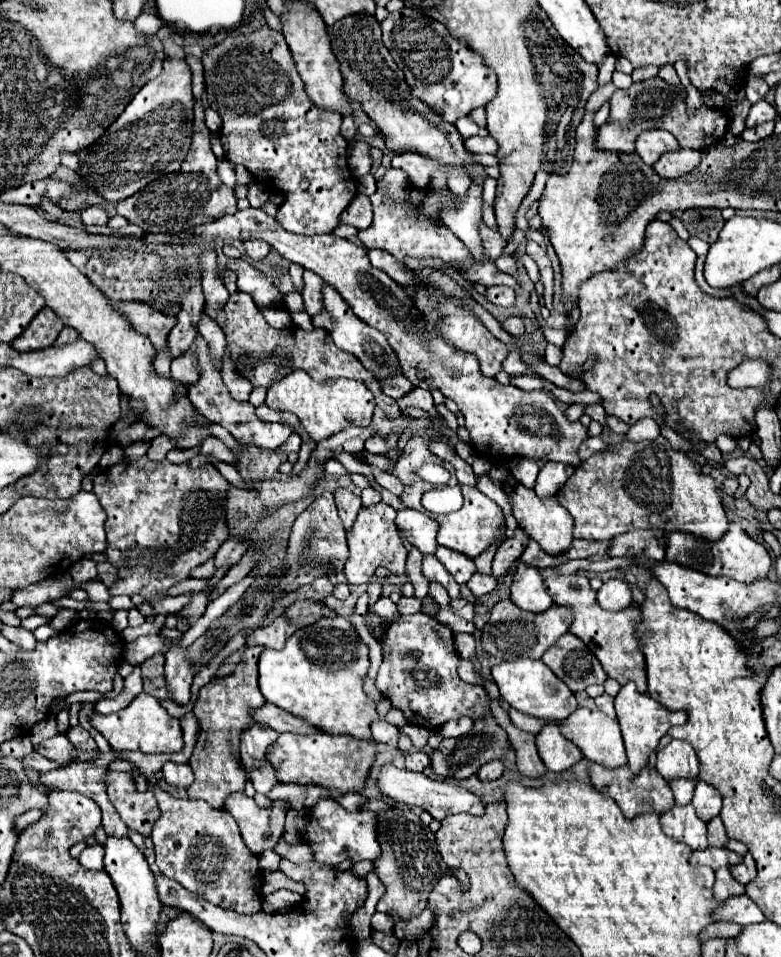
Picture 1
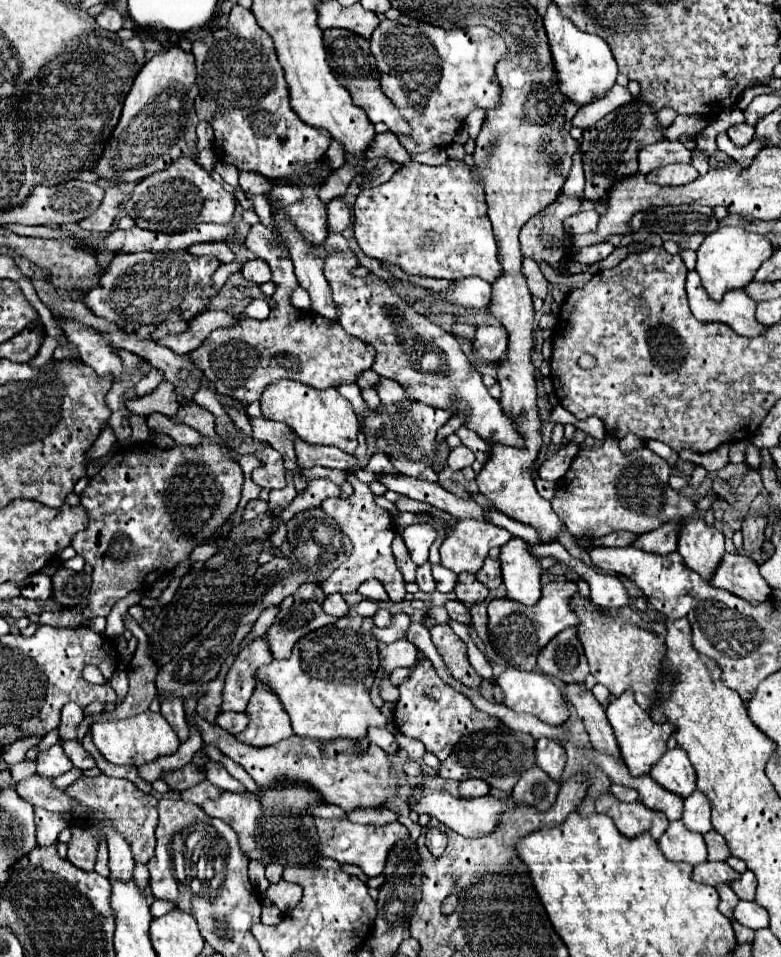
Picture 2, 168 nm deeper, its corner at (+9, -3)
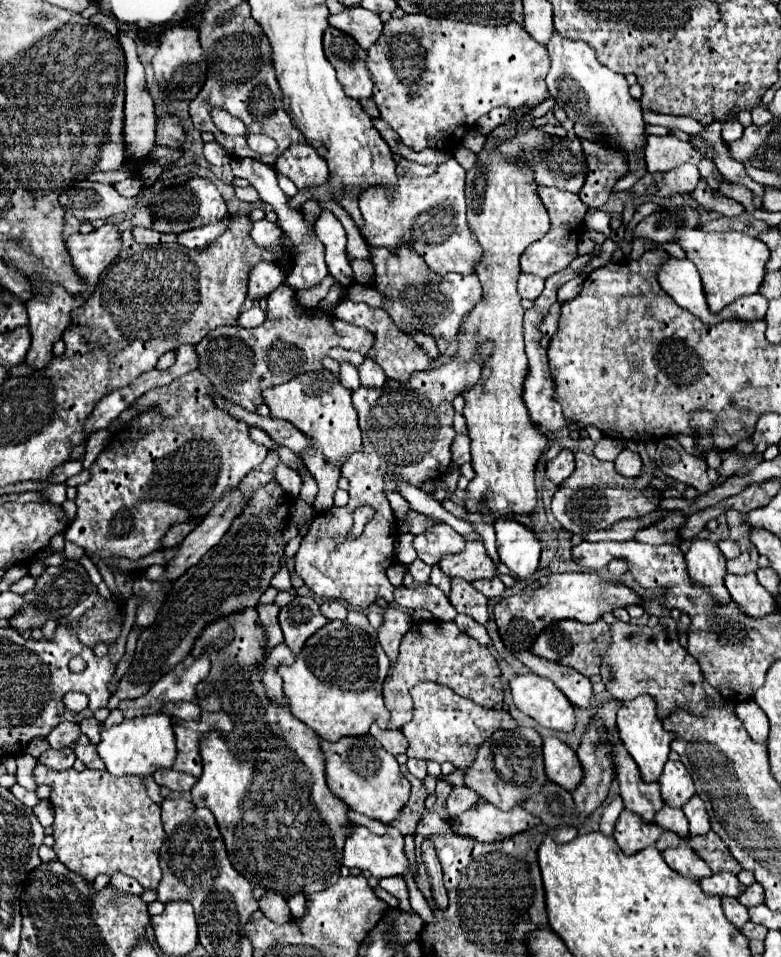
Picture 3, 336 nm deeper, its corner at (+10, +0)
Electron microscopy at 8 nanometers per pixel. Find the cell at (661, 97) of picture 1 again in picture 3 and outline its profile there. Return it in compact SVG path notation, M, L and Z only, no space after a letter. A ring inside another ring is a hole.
M582 141L582 149L588 161L588 177L584 187L580 189L580 199L588 205L598 209L604 205L616 185L628 173L628 163L624 151L610 143L598 141Z

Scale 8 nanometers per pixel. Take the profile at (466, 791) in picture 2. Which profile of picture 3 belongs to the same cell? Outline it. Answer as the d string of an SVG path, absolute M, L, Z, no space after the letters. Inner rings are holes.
M462 785L462 787L454 787L448 801L446 801L446 807L448 807L448 813L450 817L456 817L460 815L462 811L470 809L476 801L478 801L478 793L474 789L470 789L468 785Z

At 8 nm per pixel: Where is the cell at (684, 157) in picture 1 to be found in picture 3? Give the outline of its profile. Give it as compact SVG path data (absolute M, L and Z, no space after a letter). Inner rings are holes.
M684 163L668 173L646 173L630 191L638 195L676 195L676 193L692 193L700 179L700 171L696 165Z

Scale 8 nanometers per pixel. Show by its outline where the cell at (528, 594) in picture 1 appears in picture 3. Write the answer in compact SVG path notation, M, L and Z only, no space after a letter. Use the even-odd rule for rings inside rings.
M508 519L496 521L494 529L500 561L516 575L516 579L532 579L540 561L540 541L534 531Z

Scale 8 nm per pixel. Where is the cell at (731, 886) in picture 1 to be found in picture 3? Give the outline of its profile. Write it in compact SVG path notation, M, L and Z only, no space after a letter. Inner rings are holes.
M722 897L722 909L726 919L734 923L738 929L748 921L748 909L736 897Z

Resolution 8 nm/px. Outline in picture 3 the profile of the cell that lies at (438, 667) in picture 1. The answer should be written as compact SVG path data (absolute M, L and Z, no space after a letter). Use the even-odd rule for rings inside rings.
M420 683L410 689L410 697L414 701L414 717L408 725L402 727L404 737L410 747L406 751L408 757L416 759L434 759L438 763L450 761L456 769L464 769L476 755L476 747L482 745L496 729L516 729L516 721L508 711L484 709L474 701L452 693L446 685L436 683Z

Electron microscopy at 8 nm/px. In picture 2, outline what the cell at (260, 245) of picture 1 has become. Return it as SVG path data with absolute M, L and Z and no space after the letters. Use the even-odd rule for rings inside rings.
M261 258L247 260L247 262L243 264L241 274L243 274L245 280L249 280L249 282L253 282L253 284L257 284L257 286L261 286L261 284L265 284L265 282L271 282L271 268L269 268L269 264L267 264L265 260L261 260Z

